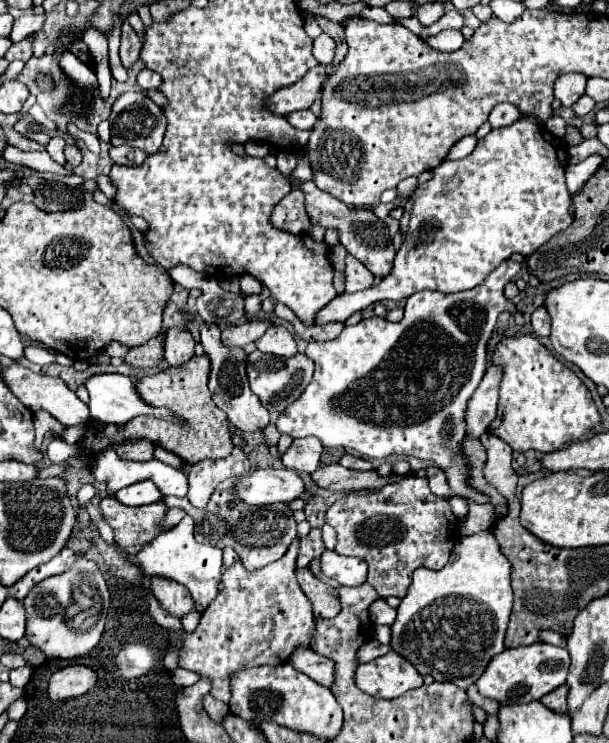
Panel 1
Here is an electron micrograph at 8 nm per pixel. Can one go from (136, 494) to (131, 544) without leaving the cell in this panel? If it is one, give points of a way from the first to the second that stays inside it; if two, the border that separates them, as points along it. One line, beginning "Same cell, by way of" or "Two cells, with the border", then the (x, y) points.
Two cells, with the border (114, 497), (116, 500), (118, 500), (120, 504), (123, 504), (127, 507), (142, 507), (163, 501)

